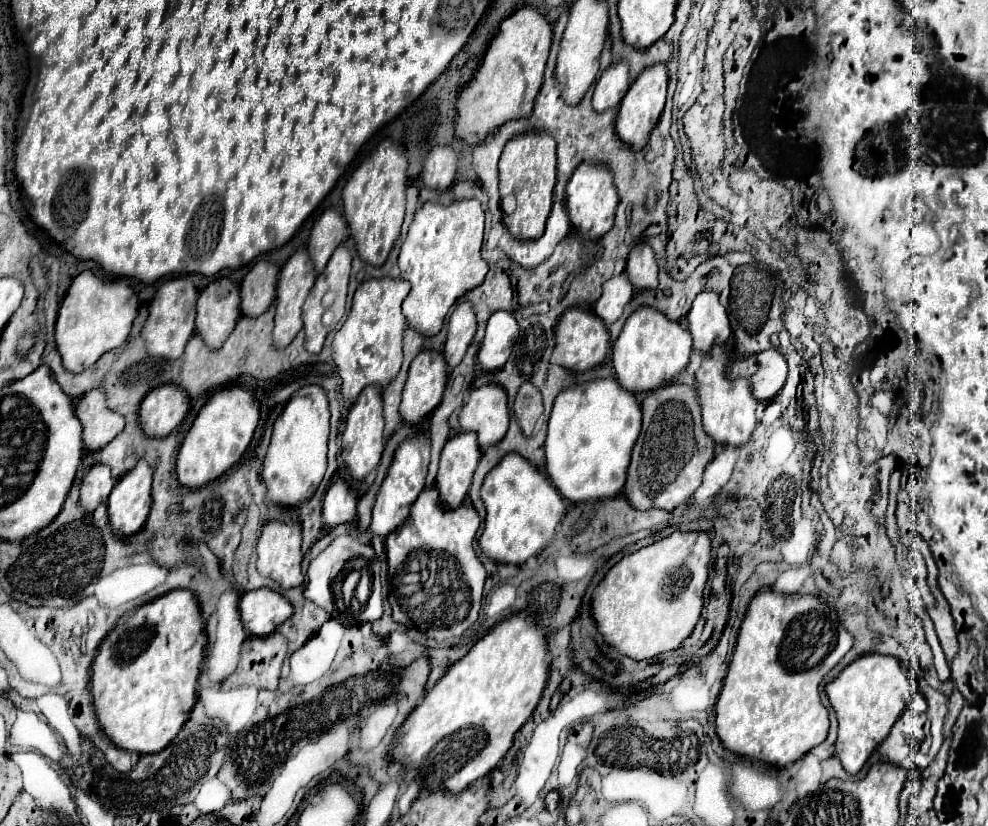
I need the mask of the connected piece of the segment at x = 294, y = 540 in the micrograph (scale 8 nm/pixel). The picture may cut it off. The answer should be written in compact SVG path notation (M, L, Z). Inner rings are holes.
M267 522L263 526L259 544L257 544L257 570L261 576L275 580L281 588L299 588L305 578L301 574L301 526L299 524L281 524L281 522Z

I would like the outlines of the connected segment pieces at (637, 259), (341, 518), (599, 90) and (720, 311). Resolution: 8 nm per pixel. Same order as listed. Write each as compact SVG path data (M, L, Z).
M641 240L635 244L627 258L627 278L635 290L649 290L657 288L657 274L659 266L655 262L655 252L651 250L649 242Z
M335 480L323 498L323 524L327 530L353 522L357 516L357 496L343 480Z
M625 62L611 64L595 84L593 108L597 112L617 108L627 90L629 90L629 68L627 68L627 64Z
M701 292L693 300L687 320L693 334L695 350L699 350L701 354L709 354L709 350L717 344L727 346L731 338L731 326L725 308L717 300L717 294Z

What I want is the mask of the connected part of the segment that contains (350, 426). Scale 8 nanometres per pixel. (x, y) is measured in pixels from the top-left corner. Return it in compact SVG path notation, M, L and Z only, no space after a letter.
M367 386L361 394L355 406L351 408L347 416L347 426L343 432L343 462L349 470L353 480L363 480L371 470L375 470L381 462L385 442L383 442L383 398L381 390L377 386Z

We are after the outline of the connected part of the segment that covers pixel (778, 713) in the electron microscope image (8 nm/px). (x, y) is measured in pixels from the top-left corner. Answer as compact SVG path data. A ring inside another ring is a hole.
M761 590L747 608L733 660L715 704L717 736L723 746L739 756L749 756L777 768L793 764L819 746L829 734L829 712L821 704L819 684L851 646L853 636L841 626L837 612L823 604L819 596L789 596L773 590Z

